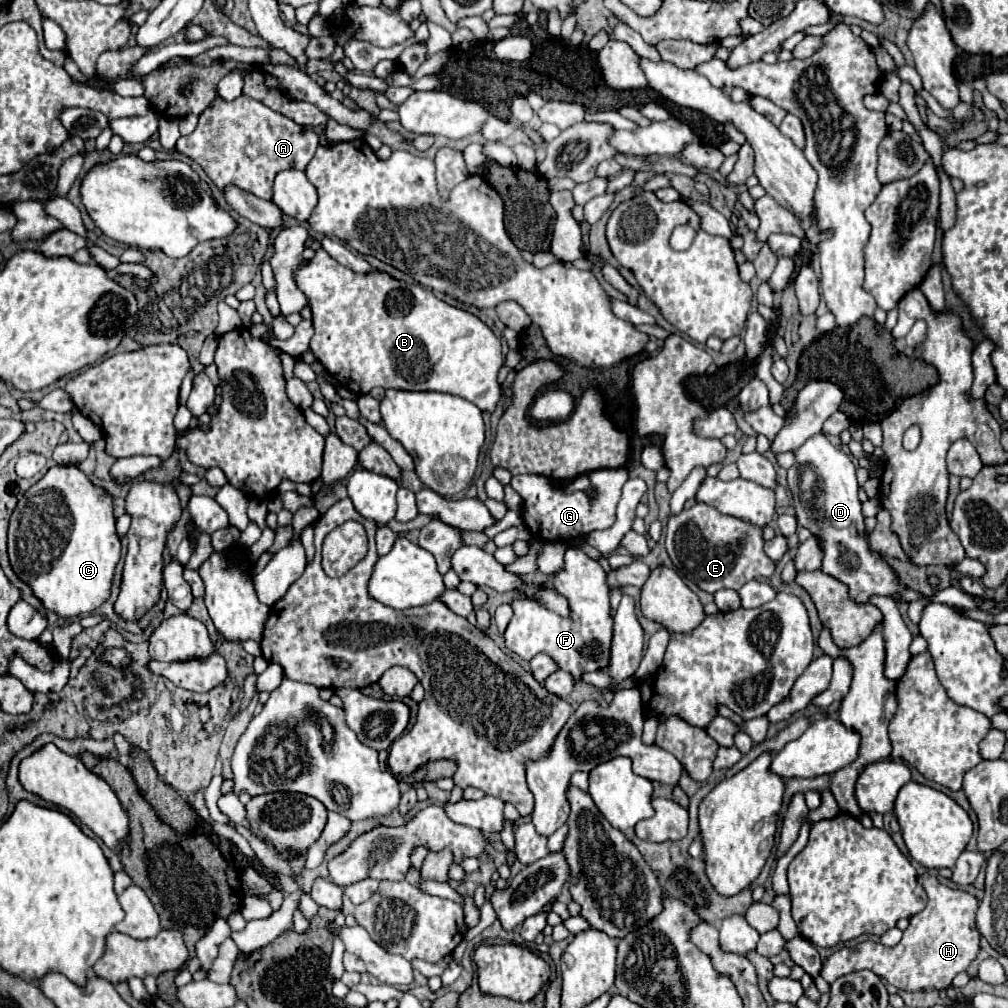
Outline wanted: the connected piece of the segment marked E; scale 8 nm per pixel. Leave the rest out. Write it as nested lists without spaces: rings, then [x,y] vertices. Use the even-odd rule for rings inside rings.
[[[697,503],[691,509],[669,517],[665,543],[677,571],[707,593],[715,593],[719,589],[737,591],[747,581],[757,577],[771,577],[775,571],[775,563],[771,563],[763,551],[761,527],[743,523],[735,517],[719,515],[719,511],[703,503]],[[701,537],[709,547],[701,547]]]

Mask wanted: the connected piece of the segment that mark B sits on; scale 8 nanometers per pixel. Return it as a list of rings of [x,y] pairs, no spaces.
[[[319,249],[315,253],[313,259],[309,261],[303,261],[301,267],[297,269],[297,273],[293,275],[297,287],[305,293],[305,297],[309,299],[309,307],[313,311],[313,327],[315,327],[315,335],[311,337],[311,353],[315,355],[317,361],[321,361],[321,365],[327,369],[327,373],[331,373],[333,377],[337,377],[337,381],[347,387],[351,393],[355,395],[367,395],[371,389],[375,387],[383,387],[383,389],[397,389],[397,391],[443,391],[443,393],[451,393],[451,395],[457,395],[457,397],[463,397],[471,403],[475,403],[481,411],[493,411],[501,399],[501,385],[497,383],[497,373],[503,365],[503,353],[501,353],[501,341],[499,337],[495,337],[495,333],[481,321],[477,319],[475,315],[463,311],[463,309],[457,309],[457,307],[451,307],[447,305],[445,301],[437,299],[431,291],[423,289],[421,285],[417,283],[405,283],[405,281],[397,281],[393,279],[389,273],[385,271],[371,271],[371,273],[355,273],[353,269],[349,267],[343,267],[339,263],[335,263],[335,259],[331,259],[323,249]]]

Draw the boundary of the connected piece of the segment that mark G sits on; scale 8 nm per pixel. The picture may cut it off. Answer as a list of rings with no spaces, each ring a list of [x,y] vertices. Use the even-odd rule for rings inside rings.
[[[623,467],[601,469],[589,473],[589,479],[591,485],[597,489],[595,501],[589,501],[589,497],[583,491],[565,493],[563,489],[555,489],[543,475],[515,475],[511,479],[511,487],[523,497],[523,521],[535,539],[571,541],[575,537],[585,537],[591,531],[607,529],[615,523],[615,509],[621,497],[621,487],[629,479],[628,471]]]

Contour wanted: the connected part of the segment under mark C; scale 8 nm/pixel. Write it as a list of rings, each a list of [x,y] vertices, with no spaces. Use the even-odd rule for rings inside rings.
[[[51,467],[43,475],[43,479],[37,481],[27,491],[27,495],[19,499],[9,521],[7,553],[15,575],[31,587],[33,595],[43,603],[47,611],[53,611],[63,619],[69,619],[99,609],[111,595],[113,573],[121,559],[121,541],[115,533],[111,497],[101,487],[95,487],[77,467]]]

